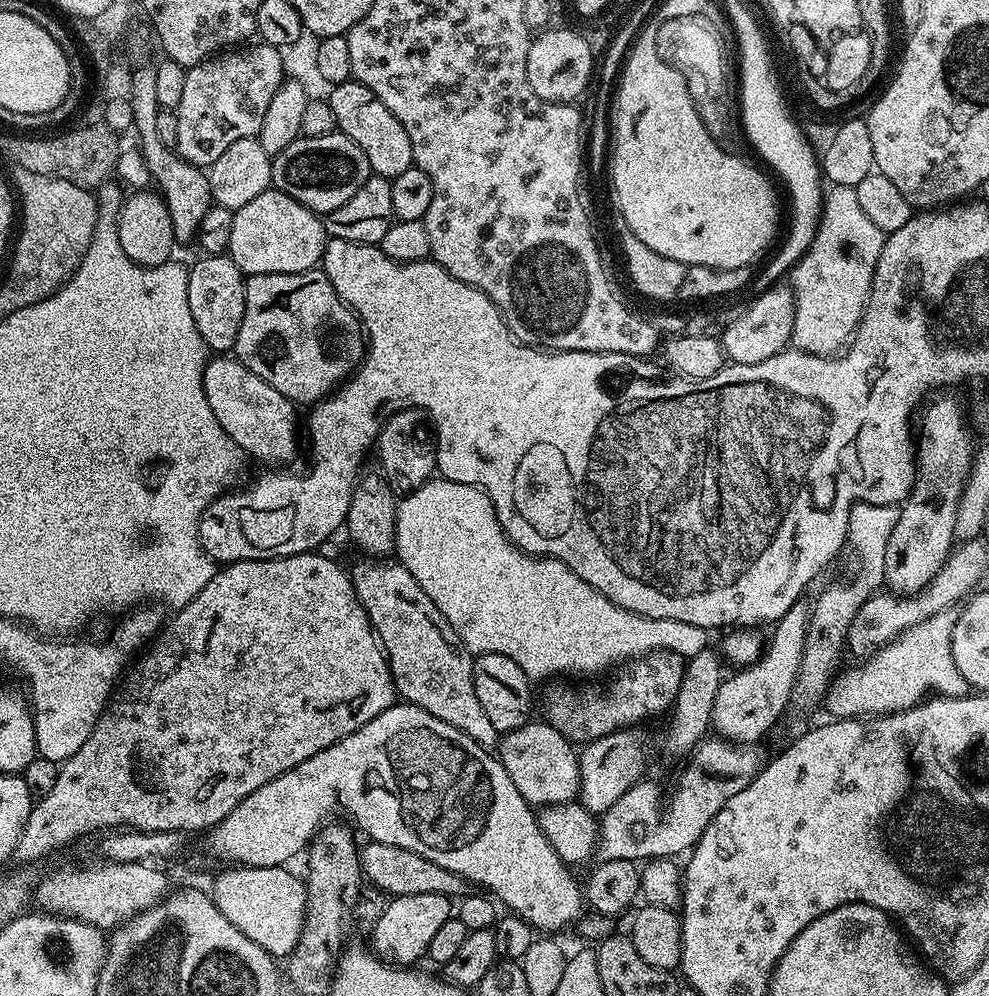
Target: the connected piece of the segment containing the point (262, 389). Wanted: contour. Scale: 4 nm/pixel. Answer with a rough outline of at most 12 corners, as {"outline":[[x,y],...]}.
{"outline":[[228,354],[204,368],[222,430],[264,466],[296,456],[297,405]]}

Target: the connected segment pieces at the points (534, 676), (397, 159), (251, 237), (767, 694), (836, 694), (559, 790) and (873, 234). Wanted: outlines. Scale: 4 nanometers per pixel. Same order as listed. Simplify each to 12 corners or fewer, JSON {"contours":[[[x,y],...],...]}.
{"contours":[[[433,478],[394,552],[469,652],[532,682],[710,632],[529,556],[488,495]],[[353,78],[327,93],[375,175],[413,167],[410,134]],[[267,190],[233,211],[226,252],[245,277],[324,259],[324,221]],[[809,605],[775,621],[766,654],[721,680],[712,728],[737,746],[779,725]],[[960,612],[898,634],[828,687],[828,716],[888,716],[966,696]],[[547,722],[505,733],[498,759],[530,805],[580,795],[577,749]],[[855,188],[823,193],[790,272],[793,349],[851,341],[886,234]]]}

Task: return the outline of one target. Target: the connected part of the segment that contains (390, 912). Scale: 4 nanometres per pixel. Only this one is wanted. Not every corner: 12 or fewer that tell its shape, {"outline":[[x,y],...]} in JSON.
{"outline":[[442,894],[387,902],[371,951],[396,966],[423,961],[434,933],[453,919]]}

